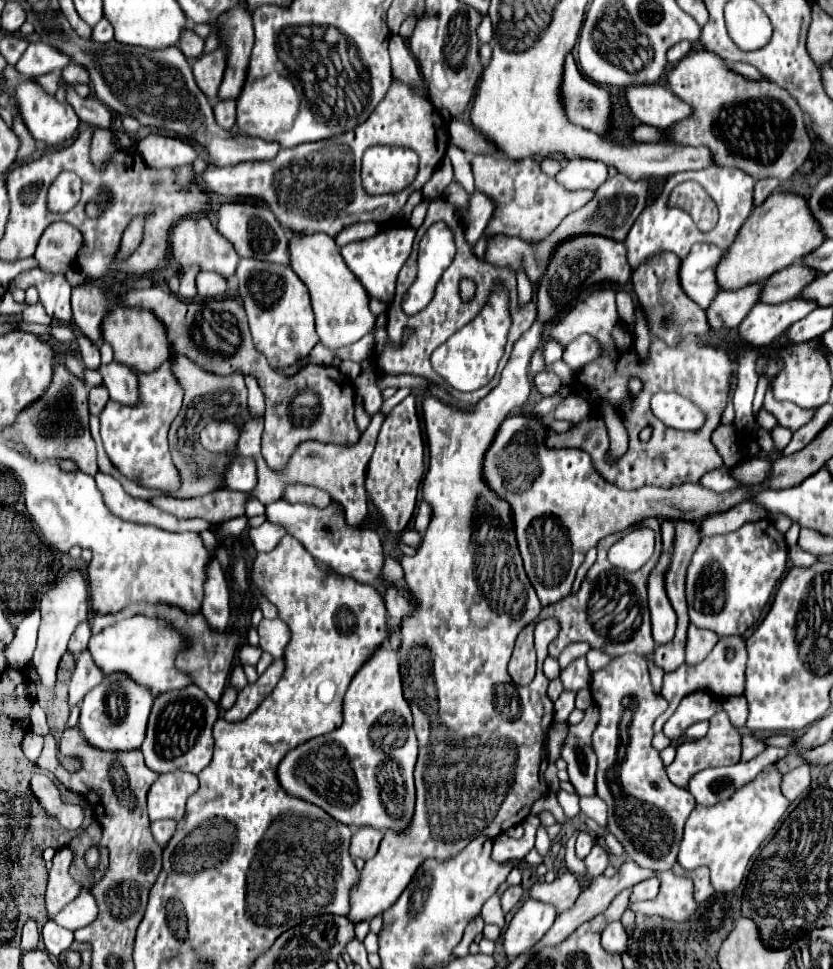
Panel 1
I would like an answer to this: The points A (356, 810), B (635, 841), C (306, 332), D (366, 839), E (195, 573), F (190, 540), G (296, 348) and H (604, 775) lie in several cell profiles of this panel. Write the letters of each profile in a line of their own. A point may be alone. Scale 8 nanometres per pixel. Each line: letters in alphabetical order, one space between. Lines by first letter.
A
B H
C G
D
E F

